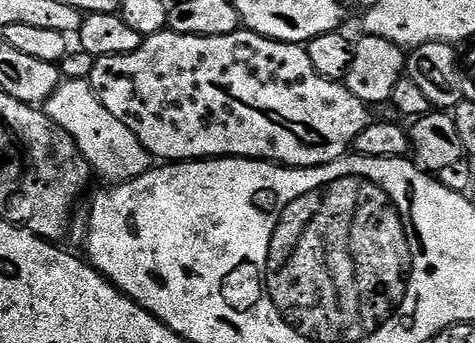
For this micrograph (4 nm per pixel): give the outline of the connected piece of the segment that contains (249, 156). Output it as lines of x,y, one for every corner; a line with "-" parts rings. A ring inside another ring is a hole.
164,30
153,36
146,36
141,41
139,50
131,54
118,56
98,56
93,61
93,69
88,78
93,93
143,142
145,149
161,162
188,162
190,160
215,160
218,158
236,158
238,160
263,160
286,168
317,168
321,164
330,164
341,159
352,149
355,138
363,134
371,122
370,109
351,90
345,87
340,79
329,80
312,65
308,51
302,45
288,44
282,40
273,40
269,36
260,36
248,30
238,30
226,36
196,36
179,34

